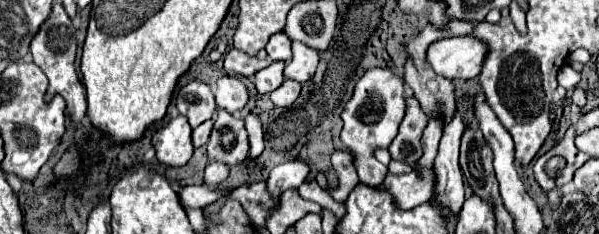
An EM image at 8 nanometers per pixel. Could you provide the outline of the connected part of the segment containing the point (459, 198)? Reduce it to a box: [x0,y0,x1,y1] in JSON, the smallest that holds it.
[435,111,465,213]

